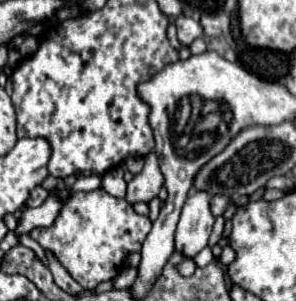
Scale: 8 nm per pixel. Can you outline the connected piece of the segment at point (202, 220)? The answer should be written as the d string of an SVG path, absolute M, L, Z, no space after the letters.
M205 191L189 195L177 223L175 251L181 251L185 257L193 259L203 247L207 247L213 221L215 219L209 211L209 195Z

